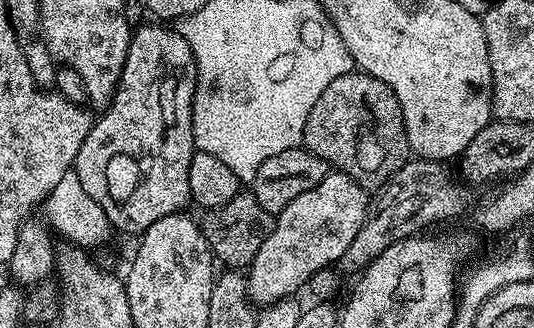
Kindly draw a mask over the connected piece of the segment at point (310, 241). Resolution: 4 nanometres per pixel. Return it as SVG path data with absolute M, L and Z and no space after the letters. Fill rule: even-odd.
M331 170L327 174L327 178L323 178L323 182L319 182L319 186L314 186L304 194L299 194L299 198L295 198L295 202L291 202L281 212L276 213L273 229L267 242L263 242L263 246L259 246L259 254L255 254L253 263L247 269L249 299L253 301L254 305L264 306L296 297L298 295L296 292L308 285L309 279L316 271L333 268L340 261L343 250L347 250L347 246L351 246L351 242L355 242L355 234L359 234L365 216L369 212L370 199L370 193L366 189L360 188L350 176Z

